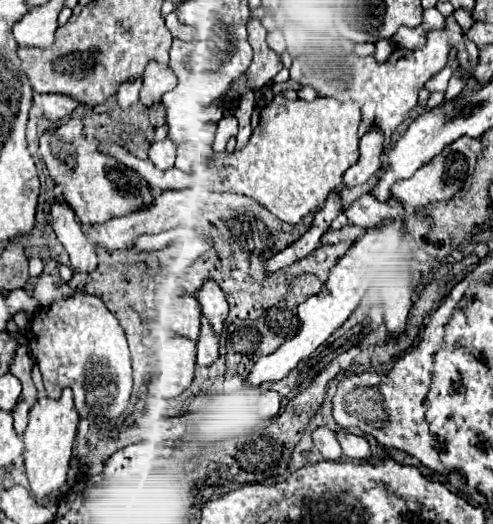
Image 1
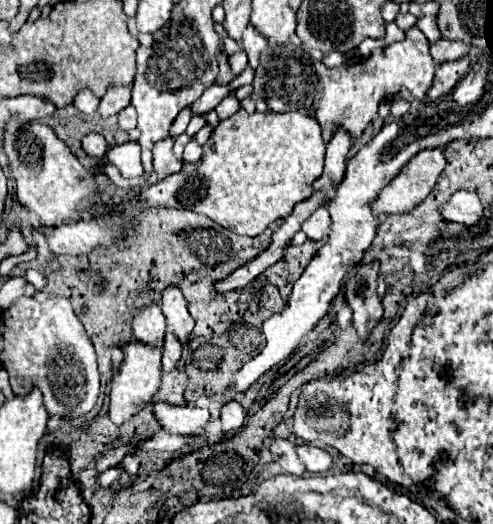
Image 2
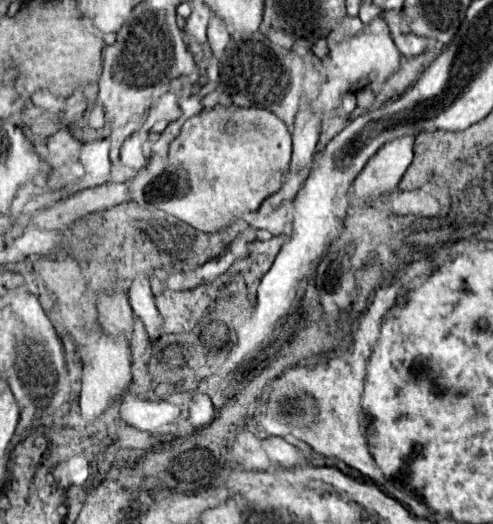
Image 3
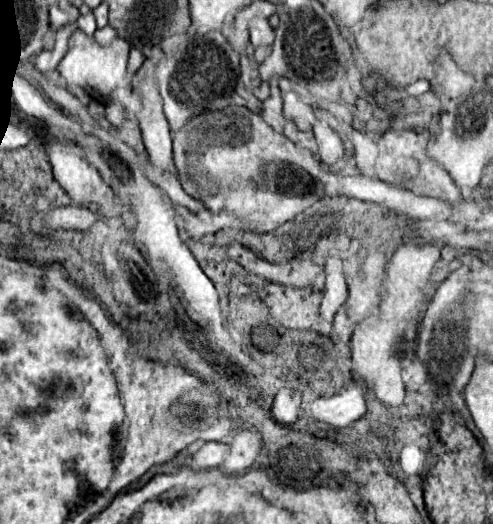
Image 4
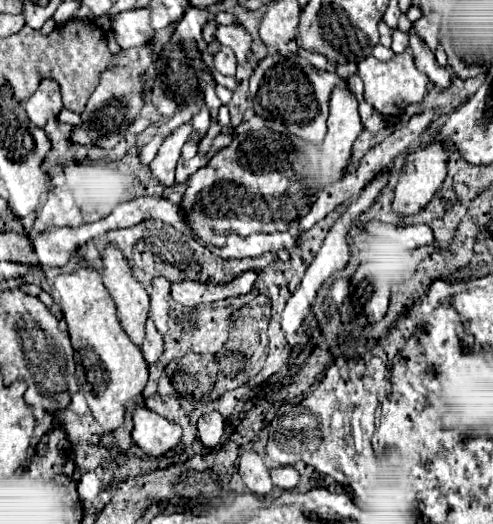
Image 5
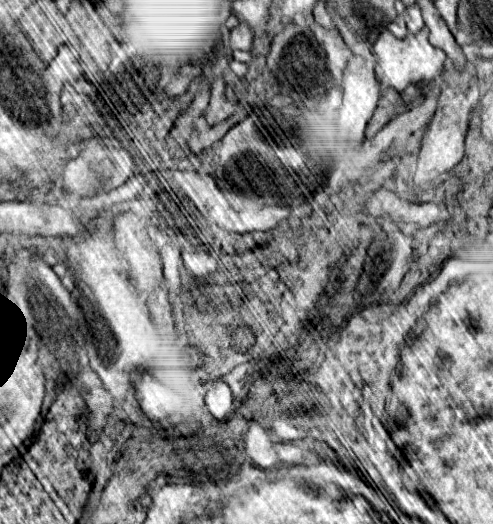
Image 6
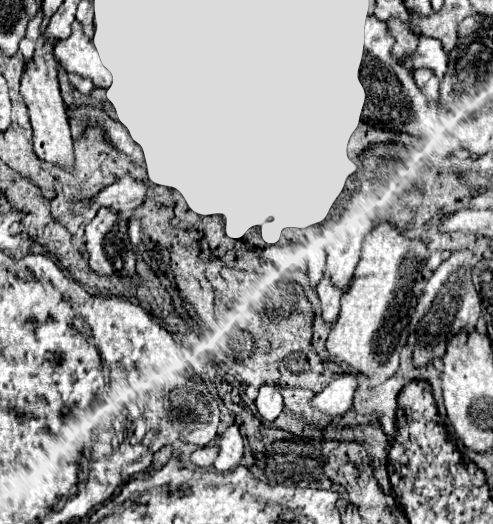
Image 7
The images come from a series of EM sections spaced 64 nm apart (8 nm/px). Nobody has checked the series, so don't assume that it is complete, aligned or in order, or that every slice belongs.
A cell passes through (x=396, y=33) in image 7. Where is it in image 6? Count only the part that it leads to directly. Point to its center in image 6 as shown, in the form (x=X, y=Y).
(x=90, y=29)

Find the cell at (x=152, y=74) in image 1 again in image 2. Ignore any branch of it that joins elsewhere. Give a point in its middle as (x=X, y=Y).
(x=117, y=98)

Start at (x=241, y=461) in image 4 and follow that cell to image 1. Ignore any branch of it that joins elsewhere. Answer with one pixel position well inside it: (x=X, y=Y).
(x=324, y=439)

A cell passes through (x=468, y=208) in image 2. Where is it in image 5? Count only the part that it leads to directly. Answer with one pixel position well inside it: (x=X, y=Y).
(x=410, y=238)

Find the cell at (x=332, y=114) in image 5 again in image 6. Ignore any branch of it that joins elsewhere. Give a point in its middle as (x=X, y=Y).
(x=361, y=92)

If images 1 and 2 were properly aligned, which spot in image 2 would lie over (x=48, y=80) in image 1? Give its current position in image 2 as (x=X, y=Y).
(x=13, y=86)

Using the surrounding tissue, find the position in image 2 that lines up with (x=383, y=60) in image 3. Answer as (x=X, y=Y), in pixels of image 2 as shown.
(x=417, y=66)

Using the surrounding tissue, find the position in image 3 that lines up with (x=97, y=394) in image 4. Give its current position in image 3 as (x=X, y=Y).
(x=385, y=380)

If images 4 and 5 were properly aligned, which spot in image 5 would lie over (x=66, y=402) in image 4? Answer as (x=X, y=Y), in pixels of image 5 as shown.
(x=433, y=420)

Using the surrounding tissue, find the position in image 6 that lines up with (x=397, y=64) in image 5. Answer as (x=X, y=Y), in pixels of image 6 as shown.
(x=414, y=42)

